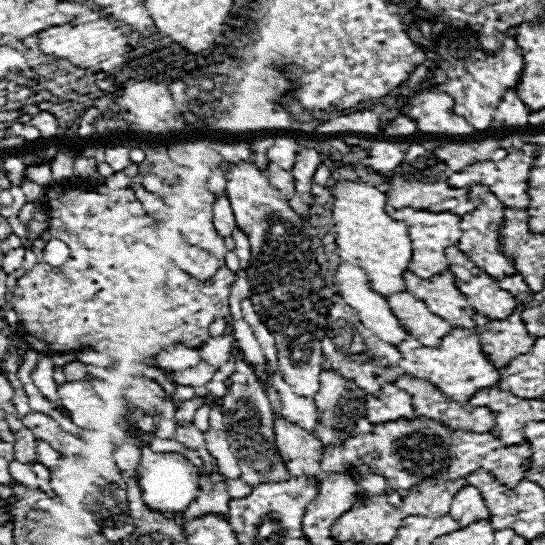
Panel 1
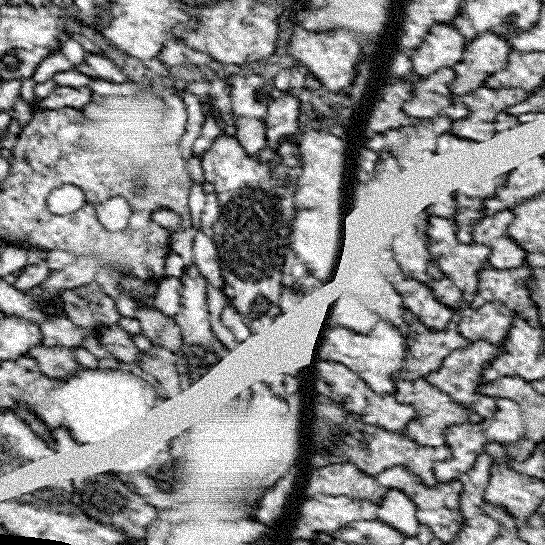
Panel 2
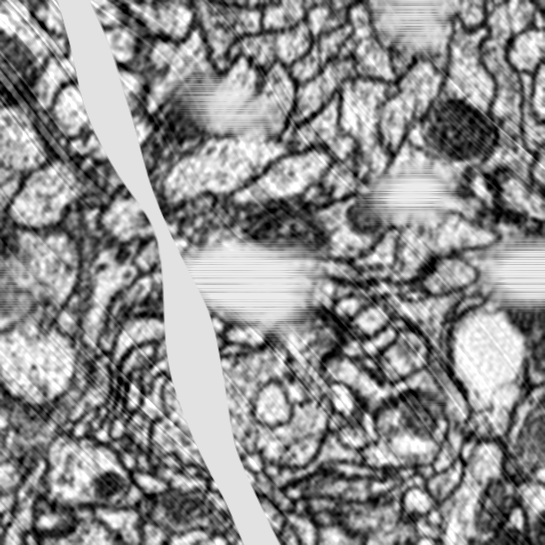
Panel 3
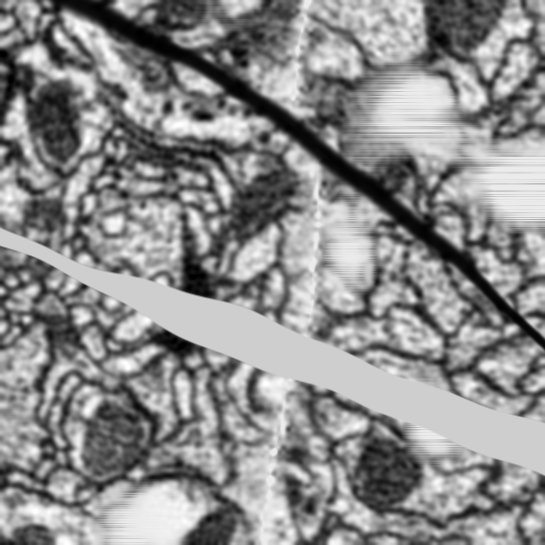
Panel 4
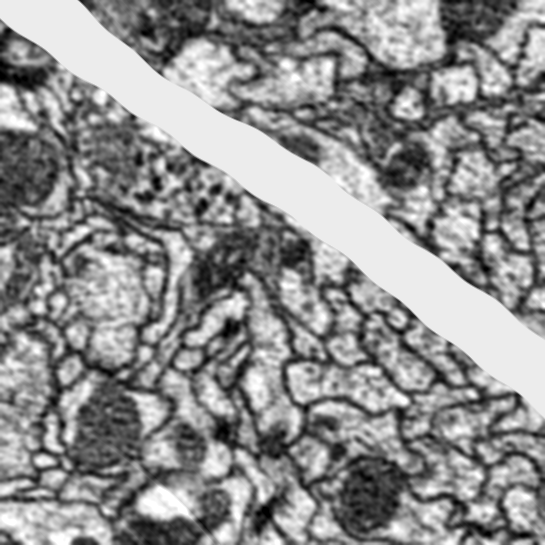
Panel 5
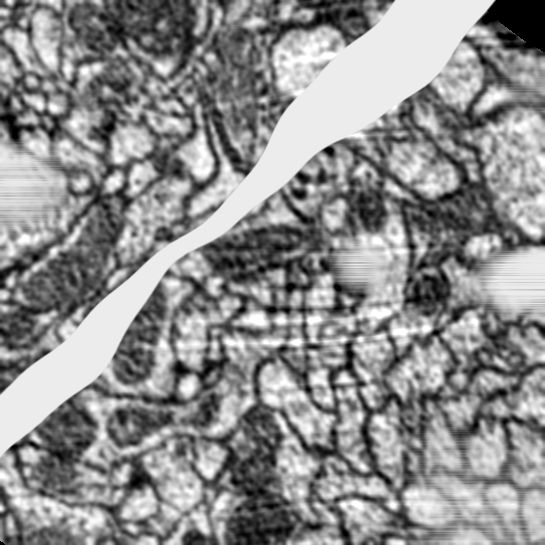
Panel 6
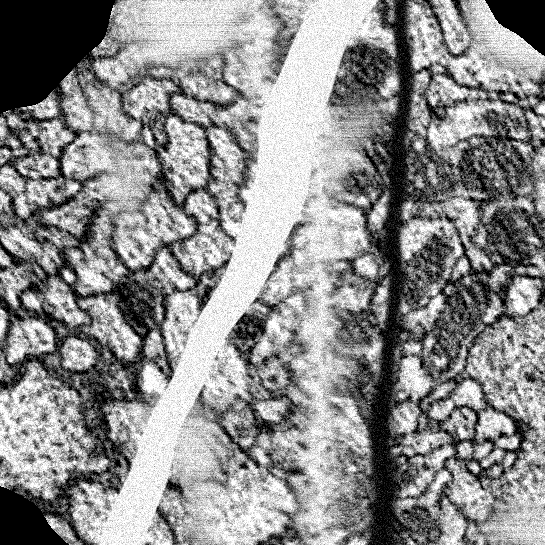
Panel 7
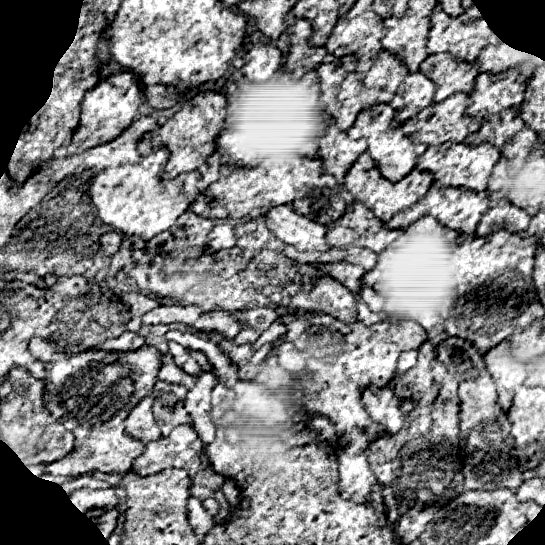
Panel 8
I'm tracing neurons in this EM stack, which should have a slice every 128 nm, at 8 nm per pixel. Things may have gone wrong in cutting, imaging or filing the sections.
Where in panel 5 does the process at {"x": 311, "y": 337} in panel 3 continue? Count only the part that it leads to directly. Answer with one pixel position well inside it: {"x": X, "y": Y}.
{"x": 107, "y": 289}

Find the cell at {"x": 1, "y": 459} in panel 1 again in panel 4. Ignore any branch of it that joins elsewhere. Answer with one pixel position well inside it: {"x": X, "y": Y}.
{"x": 64, "y": 485}

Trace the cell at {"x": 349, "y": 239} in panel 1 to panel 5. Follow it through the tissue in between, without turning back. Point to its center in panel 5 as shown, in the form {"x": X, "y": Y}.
{"x": 355, "y": 183}

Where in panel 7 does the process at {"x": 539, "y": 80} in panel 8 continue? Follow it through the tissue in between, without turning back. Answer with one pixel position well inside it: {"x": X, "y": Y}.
{"x": 132, "y": 62}

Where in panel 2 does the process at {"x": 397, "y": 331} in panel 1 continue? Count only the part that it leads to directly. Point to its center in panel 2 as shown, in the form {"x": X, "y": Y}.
{"x": 309, "y": 241}

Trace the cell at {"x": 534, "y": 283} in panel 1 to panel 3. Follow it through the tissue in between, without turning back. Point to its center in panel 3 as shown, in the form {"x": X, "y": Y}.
{"x": 292, "y": 8}

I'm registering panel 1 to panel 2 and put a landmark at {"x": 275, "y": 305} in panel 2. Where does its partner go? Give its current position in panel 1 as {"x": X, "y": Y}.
{"x": 317, "y": 350}

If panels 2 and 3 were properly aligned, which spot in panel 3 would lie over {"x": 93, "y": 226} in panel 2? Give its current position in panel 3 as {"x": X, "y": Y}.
{"x": 302, "y": 379}

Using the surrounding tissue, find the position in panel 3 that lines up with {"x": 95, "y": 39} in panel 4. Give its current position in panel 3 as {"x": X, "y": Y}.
{"x": 23, "y": 460}

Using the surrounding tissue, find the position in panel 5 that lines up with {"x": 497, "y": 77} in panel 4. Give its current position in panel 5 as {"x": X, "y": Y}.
{"x": 514, "y": 70}

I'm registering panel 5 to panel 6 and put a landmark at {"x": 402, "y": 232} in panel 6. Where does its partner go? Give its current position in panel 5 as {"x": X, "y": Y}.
{"x": 337, "y": 138}

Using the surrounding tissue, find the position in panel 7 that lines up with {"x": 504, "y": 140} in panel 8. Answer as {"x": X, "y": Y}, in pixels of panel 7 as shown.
{"x": 163, "y": 115}

